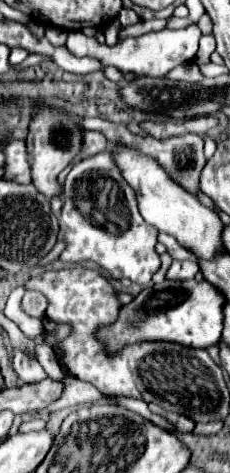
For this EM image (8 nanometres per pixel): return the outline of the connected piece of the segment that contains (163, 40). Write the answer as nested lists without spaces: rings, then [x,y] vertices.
[[[189,25],[183,29],[163,29],[163,31],[151,31],[145,33],[141,37],[125,37],[121,41],[117,41],[113,47],[101,45],[97,43],[97,39],[83,35],[81,31],[69,31],[67,37],[67,49],[77,55],[91,55],[97,59],[103,59],[103,63],[107,65],[115,65],[119,67],[123,73],[133,71],[137,75],[149,75],[149,77],[163,77],[167,71],[171,71],[175,65],[181,63],[189,63],[193,61],[195,53],[197,53],[197,41],[201,37],[201,31],[197,29],[197,25]]]

